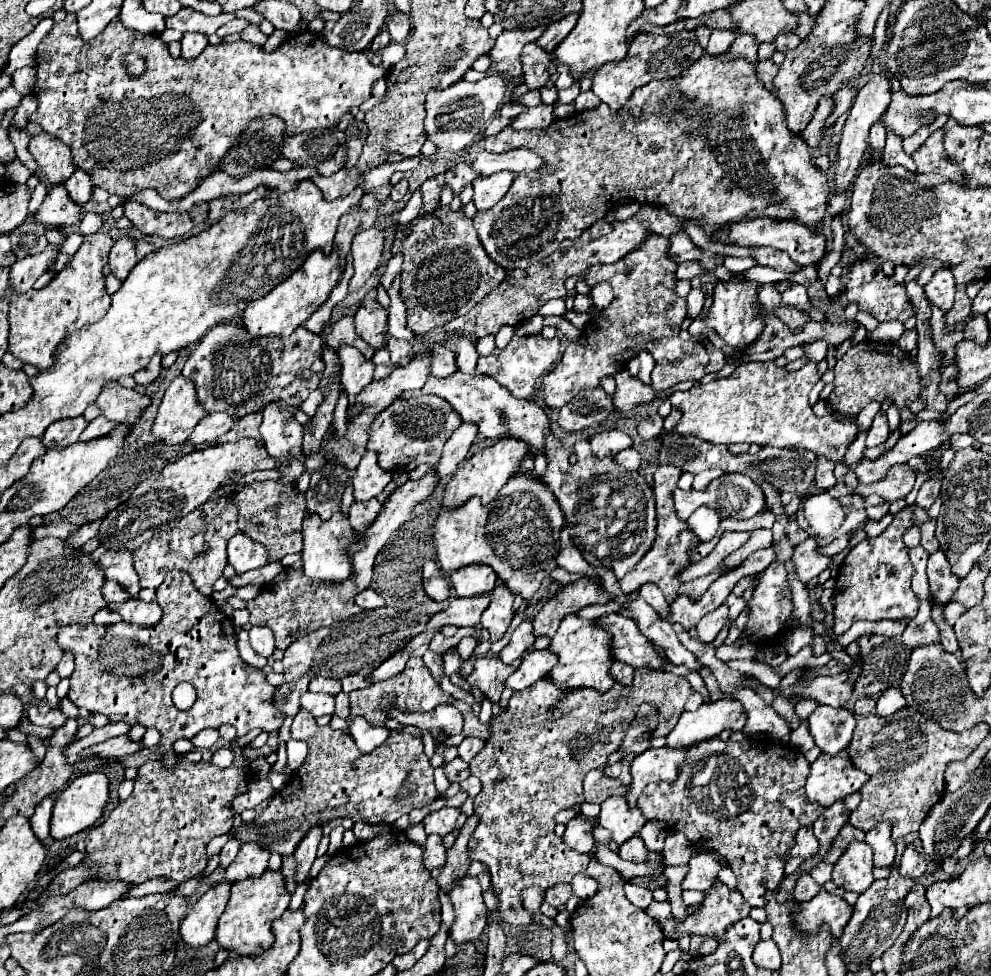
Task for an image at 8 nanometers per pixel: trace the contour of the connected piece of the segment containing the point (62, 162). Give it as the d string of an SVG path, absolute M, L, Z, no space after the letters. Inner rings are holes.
M47 132L31 138L29 152L37 162L39 180L47 186L47 190L67 182L77 170L71 162L71 148Z

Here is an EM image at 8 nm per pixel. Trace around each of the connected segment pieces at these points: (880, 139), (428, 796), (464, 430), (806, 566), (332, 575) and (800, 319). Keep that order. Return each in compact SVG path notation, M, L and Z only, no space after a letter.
M877 122L877 124L871 128L869 146L871 146L873 150L883 150L883 148L885 148L885 130L883 130L883 124L881 124L881 122Z
M299 710L293 718L291 738L307 742L309 756L293 774L291 784L269 800L269 806L257 820L239 828L237 836L243 838L243 842L257 842L269 852L287 856L295 852L295 846L311 826L323 826L333 818L393 824L399 816L409 814L413 808L427 806L439 796L433 782L433 768L423 752L423 742L413 734L395 732L383 746L363 754L349 734L331 730L329 726L317 726L307 710Z
M467 422L467 424L463 424L463 426L453 434L453 438L447 440L447 444L445 444L445 448L443 448L443 456L441 456L439 466L437 466L441 476L445 476L445 478L451 476L453 470L459 466L459 462L465 460L469 448L471 448L471 444L473 444L473 440L477 438L477 432L479 432L479 428L477 428L475 424L471 424L471 422Z
M807 538L799 546L795 546L793 562L797 566L797 576L807 584L833 562L833 556L819 554L819 544L813 538Z
M335 512L329 520L321 520L317 514L307 514L303 520L303 570L305 576L325 582L343 582L351 574L351 560L347 554L347 544L355 538L355 530L343 512Z
M779 306L779 308L777 308L777 316L779 316L779 320L783 320L789 328L803 326L803 324L809 320L805 312L799 312L799 310L789 308L789 306Z

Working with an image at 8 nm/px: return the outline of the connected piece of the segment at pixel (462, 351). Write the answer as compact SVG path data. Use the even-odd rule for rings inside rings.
M459 336L453 342L457 344L457 368L461 372L467 372L467 374L473 372L475 364L477 364L477 358L479 358L479 354L475 350L475 342L471 338L467 338L467 336L465 338Z

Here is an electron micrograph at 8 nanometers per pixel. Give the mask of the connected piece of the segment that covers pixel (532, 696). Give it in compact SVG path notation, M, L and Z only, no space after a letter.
M635 670L635 680L631 686L615 684L607 692L597 692L591 688L561 692L557 690L549 678L535 682L531 688L523 692L513 692L509 706L503 714L493 716L489 722L489 738L483 750L469 762L471 774L483 782L483 790L475 796L475 814L479 814L481 822L469 840L469 858L487 864L491 872L491 884L499 896L499 918L505 924L521 926L529 924L531 916L521 904L521 890L529 886L549 888L559 882L571 882L575 874L585 874L587 862L591 862L589 854L575 854L557 834L555 834L555 814L563 808L571 808L575 804L585 802L583 798L583 778L589 770L603 770L609 754L617 752L623 736L629 730L629 722L635 718L637 708L643 702L659 706L659 728L655 736L667 736L679 714L683 712L685 700L691 696L691 686L683 676L667 674L657 670L657 686L647 686L641 682L641 676L647 678L647 672L653 676L655 670Z

